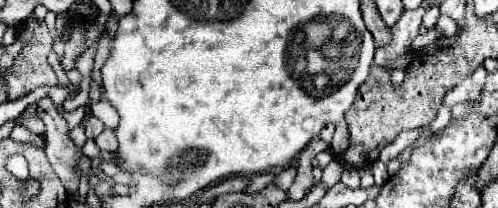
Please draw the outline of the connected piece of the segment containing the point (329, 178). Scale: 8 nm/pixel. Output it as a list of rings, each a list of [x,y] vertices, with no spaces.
[[[331,160],[323,168],[323,184],[325,184],[325,188],[331,188],[333,184],[337,184],[339,178],[341,178],[341,172],[343,172],[343,166],[337,160]]]

